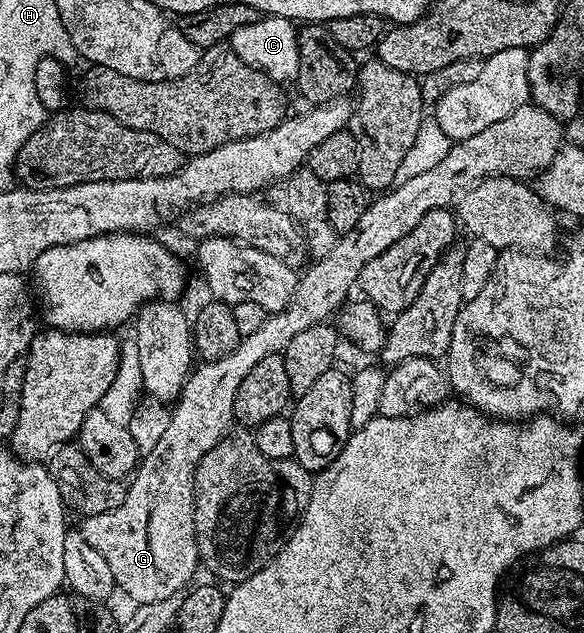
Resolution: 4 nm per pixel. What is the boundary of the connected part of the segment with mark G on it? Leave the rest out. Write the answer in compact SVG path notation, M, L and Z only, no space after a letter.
M528 102L524 106L512 110L512 114L508 114L508 118L500 118L500 122L492 122L492 126L480 130L480 134L472 134L472 138L464 138L451 143L444 158L440 162L436 162L436 166L424 170L424 174L416 174L412 178L408 178L408 182L383 191L379 195L382 196L379 200L371 199L367 203L364 214L360 214L360 222L356 222L356 226L352 226L352 230L341 233L336 246L332 246L332 251L324 254L324 258L314 260L299 275L298 285L292 294L289 306L281 308L279 312L269 313L264 326L260 326L260 330L256 330L252 334L243 336L240 346L236 346L236 350L232 350L232 354L227 354L224 358L199 363L199 368L197 365L191 371L186 378L185 386L182 387L181 394L177 400L173 401L170 408L168 430L164 430L160 442L156 442L156 446L152 446L141 457L140 463L129 481L124 502L120 506L116 506L116 510L108 510L104 514L85 517L80 524L84 542L88 542L88 546L94 547L102 555L104 562L108 562L108 567L112 569L115 585L121 591L123 588L134 599L135 605L160 602L169 596L179 595L191 583L189 580L193 578L194 571L199 571L198 547L194 537L194 471L200 458L204 458L204 454L208 454L208 450L212 450L212 446L216 446L216 442L220 442L223 436L231 431L232 425L235 423L236 390L240 390L240 382L244 382L248 370L252 370L252 366L256 366L256 362L268 358L268 354L285 352L288 342L292 342L292 338L296 338L296 334L308 330L308 326L316 326L329 321L335 312L347 303L348 297L351 295L351 293L349 294L350 288L352 292L357 285L360 270L364 270L364 266L368 266L368 262L372 262L372 258L384 254L384 250L388 250L388 246L400 242L400 238L404 238L404 234L408 234L408 230L412 230L412 226L416 226L416 222L420 222L420 218L424 218L424 214L437 208L450 208L467 188L474 187L478 181L486 179L489 175L511 176L513 180L519 182L526 182L537 177L539 172L549 166L552 158L556 158L559 148L563 147L562 128L564 128L563 121L557 120L537 104Z

